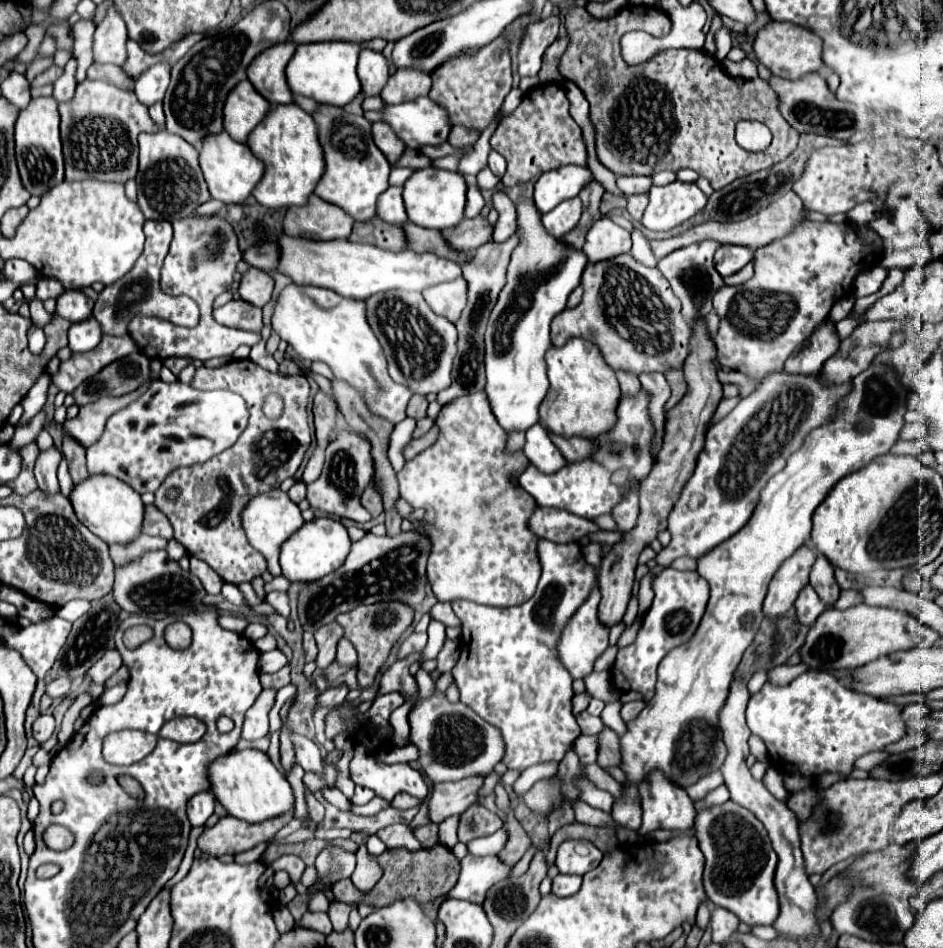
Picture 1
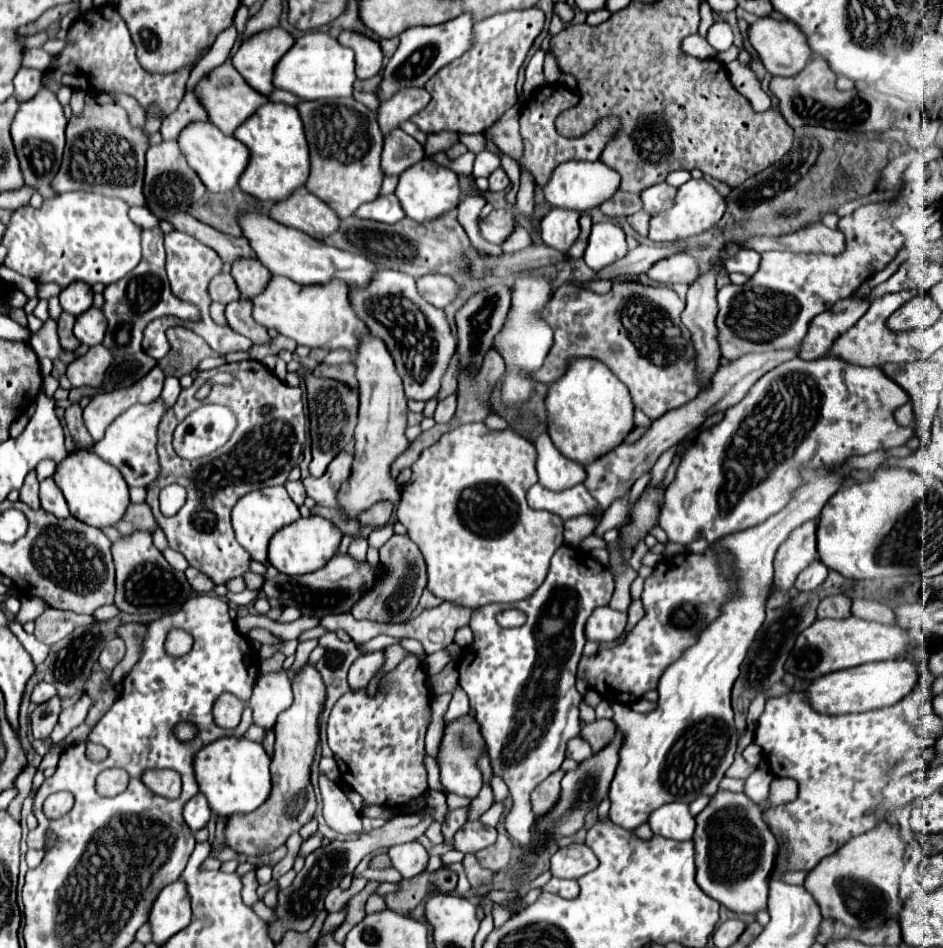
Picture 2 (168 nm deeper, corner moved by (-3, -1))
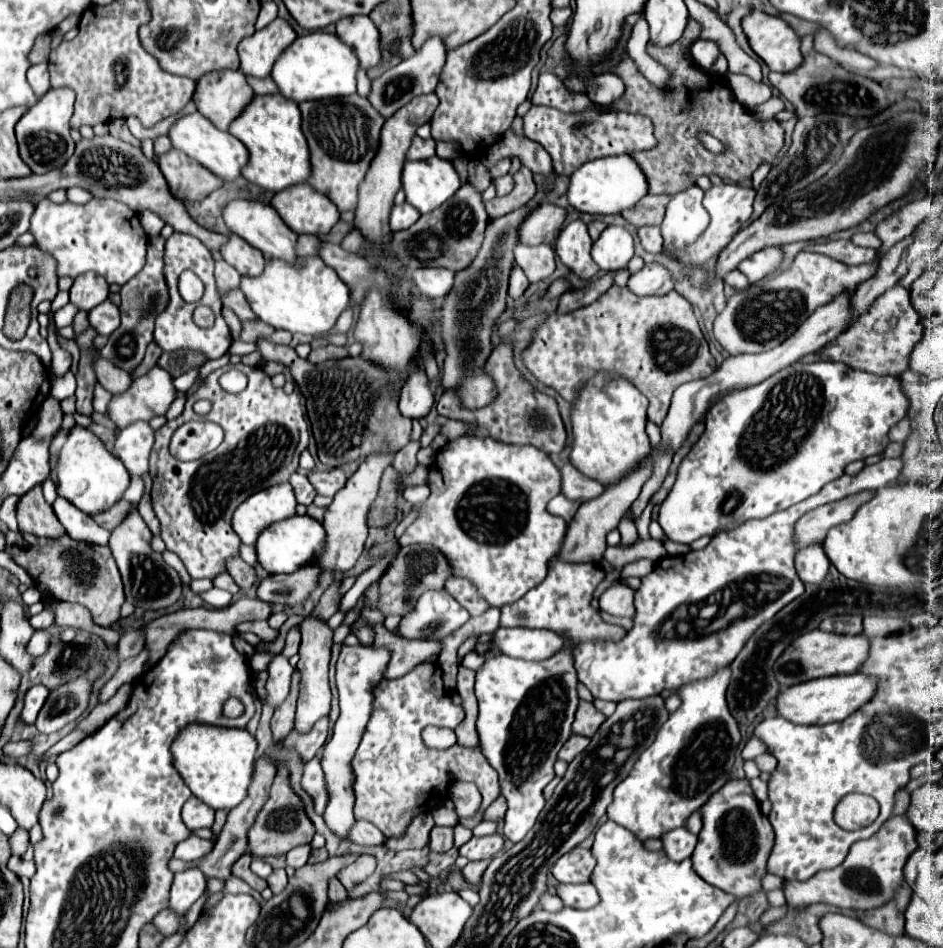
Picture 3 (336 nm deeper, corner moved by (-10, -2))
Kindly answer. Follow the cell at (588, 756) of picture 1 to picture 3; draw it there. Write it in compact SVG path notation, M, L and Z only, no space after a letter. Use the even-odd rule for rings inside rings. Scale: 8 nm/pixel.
M572 735L572 737L564 743L564 747L560 749L558 759L562 759L562 761L572 761L578 753L582 753L582 751L588 747L588 743L590 743L590 739L588 739L588 737Z

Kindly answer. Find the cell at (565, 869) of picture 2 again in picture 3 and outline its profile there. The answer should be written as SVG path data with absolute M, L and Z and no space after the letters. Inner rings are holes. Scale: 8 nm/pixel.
M574 847L572 851L562 855L554 863L552 875L560 883L588 883L590 881L590 873L592 873L594 867L596 867L596 859L590 853L590 849Z

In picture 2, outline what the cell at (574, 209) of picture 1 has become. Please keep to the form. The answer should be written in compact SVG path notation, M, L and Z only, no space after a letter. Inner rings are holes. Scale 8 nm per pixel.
M553 208L541 222L541 236L549 248L567 254L579 236L579 214L573 210Z

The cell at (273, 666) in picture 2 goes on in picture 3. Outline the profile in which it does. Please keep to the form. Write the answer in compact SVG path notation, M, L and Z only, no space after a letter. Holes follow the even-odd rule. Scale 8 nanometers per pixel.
M290 629L286 635L286 645L282 649L282 655L290 659L292 655L298 653L298 647L300 647L300 633L296 629Z

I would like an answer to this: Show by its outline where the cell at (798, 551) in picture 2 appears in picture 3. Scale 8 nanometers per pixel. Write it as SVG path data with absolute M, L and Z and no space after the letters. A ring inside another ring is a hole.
M874 491L858 493L852 497L844 497L840 501L816 507L808 511L794 527L794 545L796 549L808 547L808 545L822 545L828 531L840 523L846 523L852 519L856 509L866 503L872 497Z

